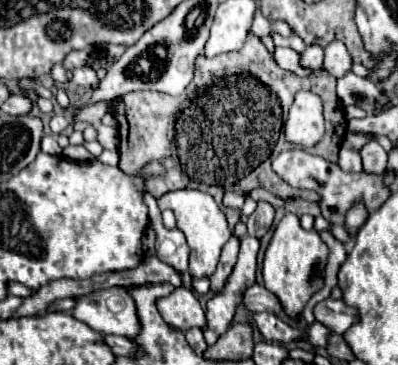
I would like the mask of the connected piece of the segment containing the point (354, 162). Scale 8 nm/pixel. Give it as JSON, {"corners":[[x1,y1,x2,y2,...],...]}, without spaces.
{"corners":[[342,147,342,149,340,149,340,161,338,161,338,165,340,165,340,169,342,169,342,171,354,171,354,173,362,171,360,155,358,155,356,151,346,149,346,147]]}

